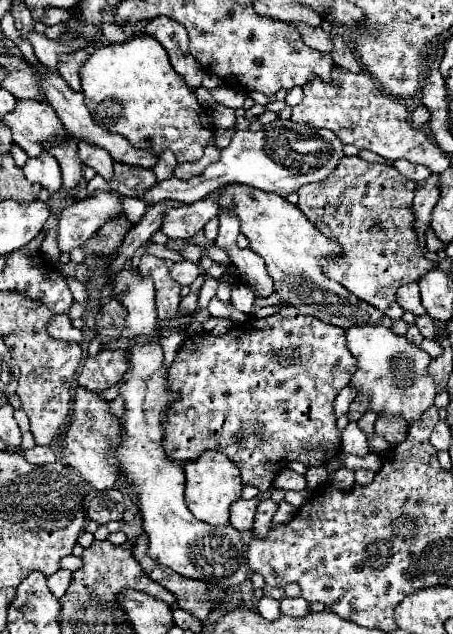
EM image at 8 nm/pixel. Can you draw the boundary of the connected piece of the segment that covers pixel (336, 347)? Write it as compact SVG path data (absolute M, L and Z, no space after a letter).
M274 314L268 318L248 318L242 324L234 324L222 336L208 332L188 336L168 368L170 388L182 398L168 410L164 448L178 462L198 460L206 450L222 452L240 468L244 484L266 492L274 476L290 462L298 460L306 468L312 468L326 464L340 452L342 434L336 428L334 398L350 384L354 368L356 364L346 348L344 328L326 324L314 316Z

